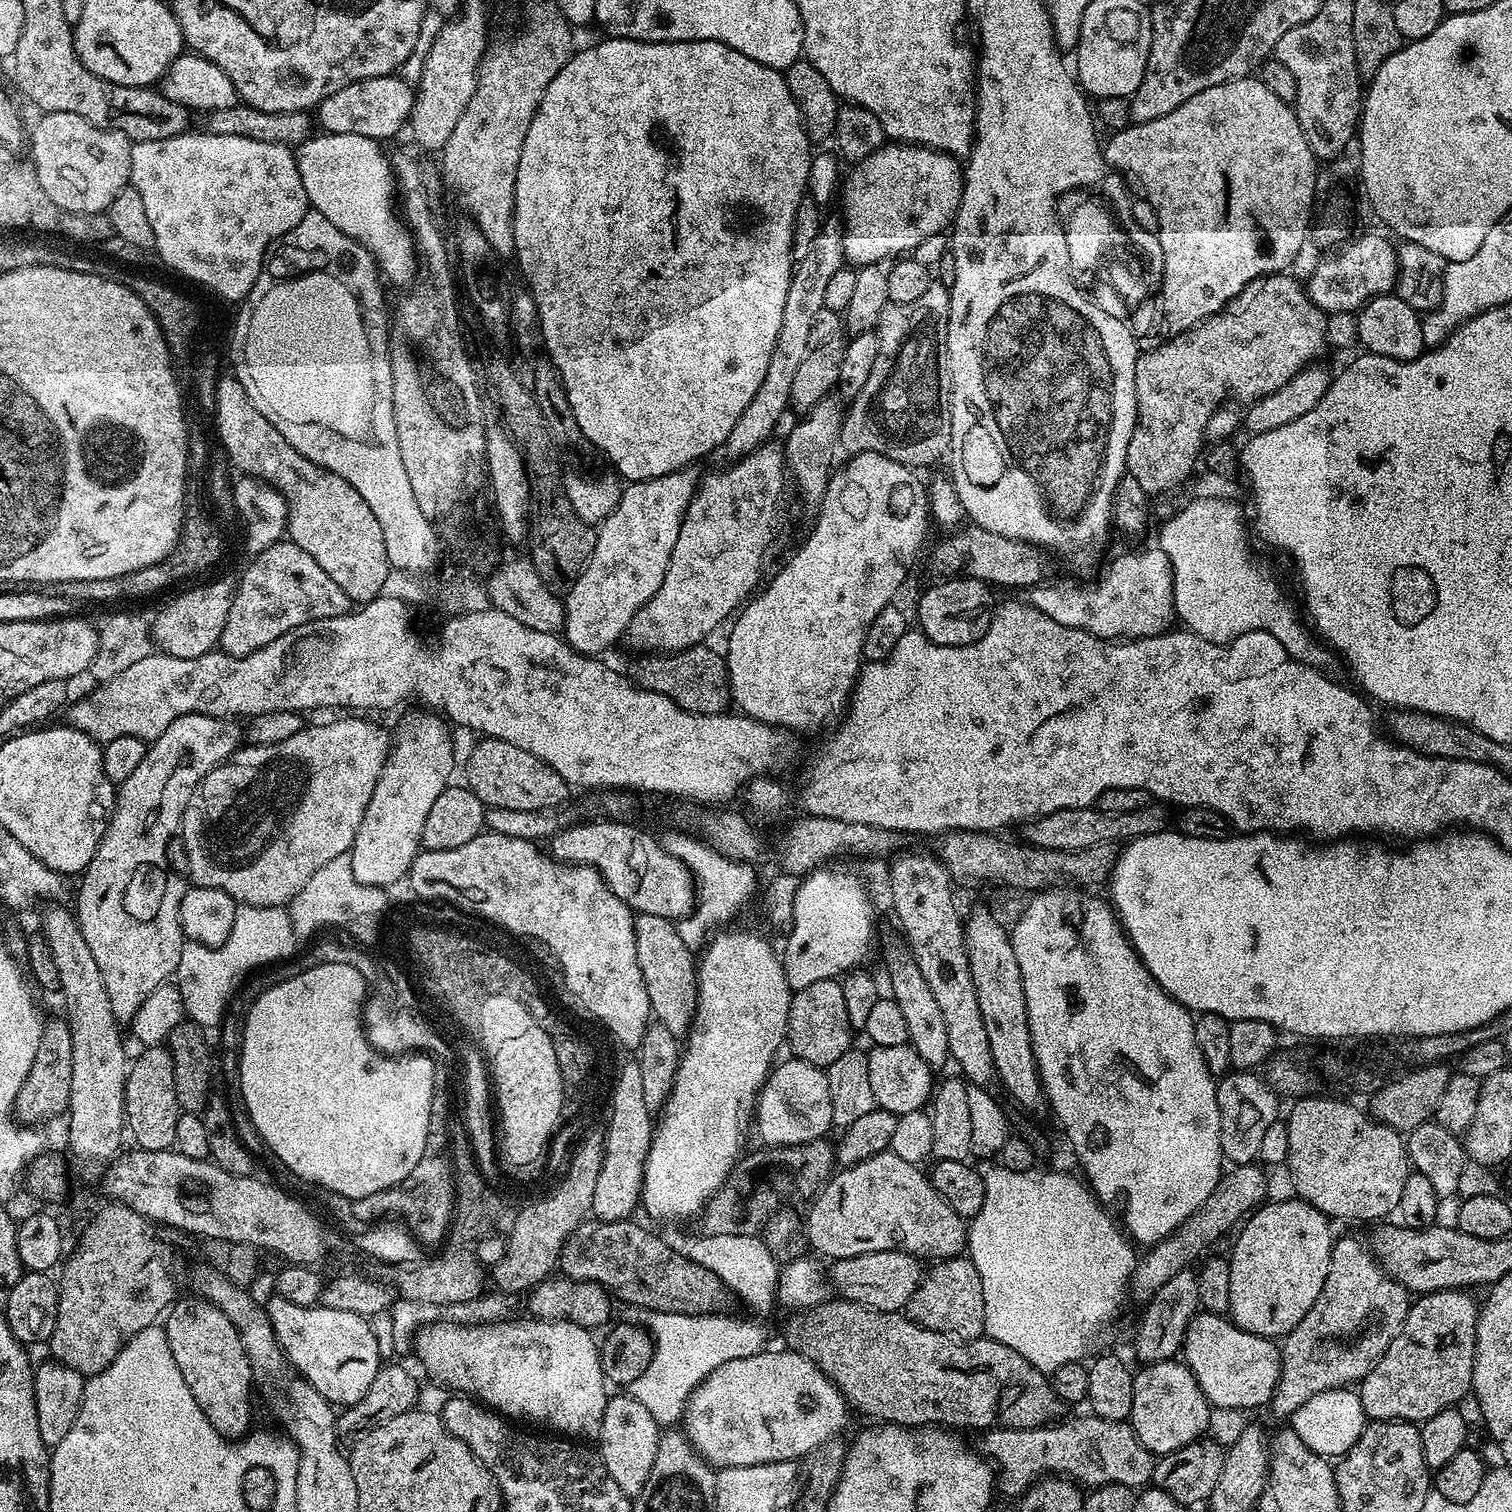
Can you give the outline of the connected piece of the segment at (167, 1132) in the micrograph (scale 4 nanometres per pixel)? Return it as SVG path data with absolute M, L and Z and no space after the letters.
M150 1046L133 1059L124 1087L125 1123L141 1151L157 1152L172 1148L175 1123L179 1116L177 1092L174 1090L173 1059L167 1047Z

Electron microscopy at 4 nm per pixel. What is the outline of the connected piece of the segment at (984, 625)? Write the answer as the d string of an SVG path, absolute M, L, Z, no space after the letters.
M963 574L955 578L944 578L941 584L932 584L920 596L916 604L916 620L919 631L927 640L934 644L946 646L962 646L973 644L986 630L992 621L994 603L993 589L983 580L975 580L972 576Z

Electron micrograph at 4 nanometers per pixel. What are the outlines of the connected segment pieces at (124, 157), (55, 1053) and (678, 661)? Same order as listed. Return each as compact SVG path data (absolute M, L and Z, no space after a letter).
M45 112L30 128L31 159L37 166L42 190L62 210L78 215L107 213L123 188L129 187L132 171L130 154L133 141L126 134L99 128L79 114Z
M67 1019L43 1021L38 1042L38 1054L26 1082L16 1095L14 1116L25 1126L40 1126L43 1120L67 1113L70 1102L70 1074L74 1066L74 1050L70 1042L70 1026Z
M707 643L696 644L681 652L644 654L636 664L635 683L641 688L670 698L682 710L694 714L718 714L730 704L728 690L728 665L725 657Z

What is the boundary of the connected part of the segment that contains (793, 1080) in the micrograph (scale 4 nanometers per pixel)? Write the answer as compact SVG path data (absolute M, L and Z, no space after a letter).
M781 1059L769 1073L754 1113L755 1131L760 1131L768 1146L777 1148L789 1148L827 1137L828 1128L833 1127L827 1071L805 1060L787 1059Z

